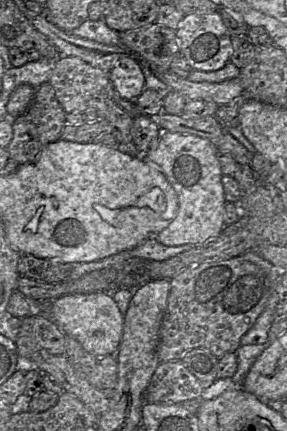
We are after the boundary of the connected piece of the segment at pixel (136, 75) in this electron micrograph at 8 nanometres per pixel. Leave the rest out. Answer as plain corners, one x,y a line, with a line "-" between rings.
133,58
119,59
108,75
114,89
122,99
134,101
146,89
141,66

